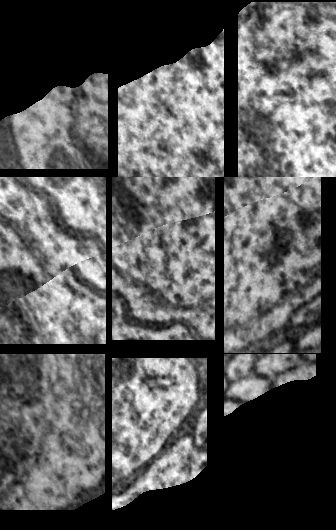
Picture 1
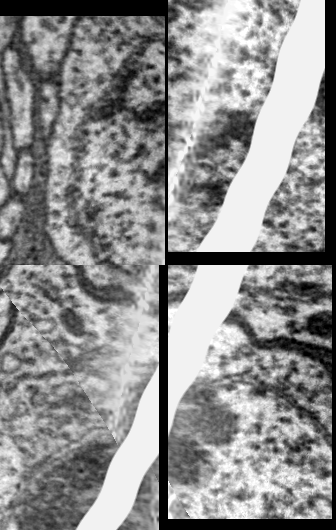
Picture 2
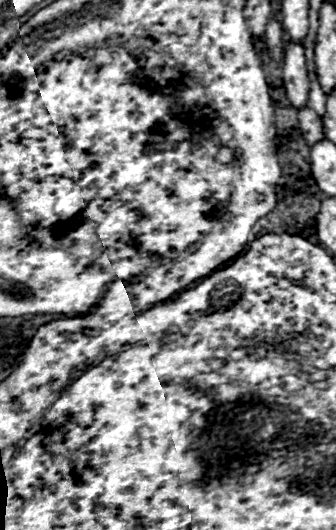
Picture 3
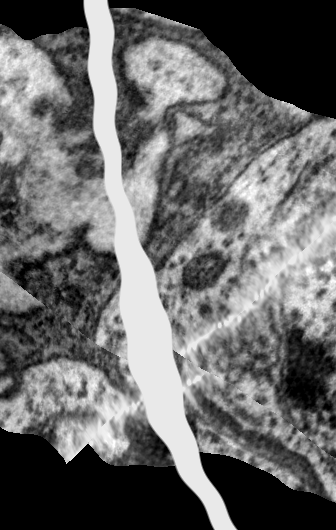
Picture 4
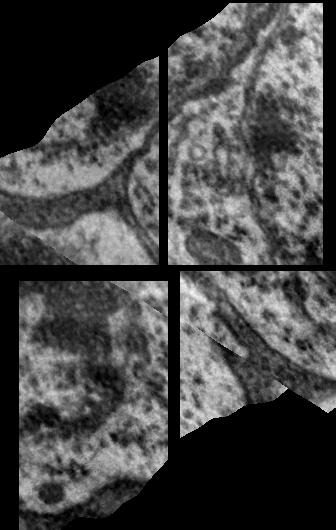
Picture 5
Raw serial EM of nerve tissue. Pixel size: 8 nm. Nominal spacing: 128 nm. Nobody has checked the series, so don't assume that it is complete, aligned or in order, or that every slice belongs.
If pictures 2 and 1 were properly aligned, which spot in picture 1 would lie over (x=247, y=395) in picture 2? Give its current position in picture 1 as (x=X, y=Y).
(x=28, y=250)

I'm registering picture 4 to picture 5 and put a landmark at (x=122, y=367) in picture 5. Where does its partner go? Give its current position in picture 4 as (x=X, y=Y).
(x=91, y=149)

